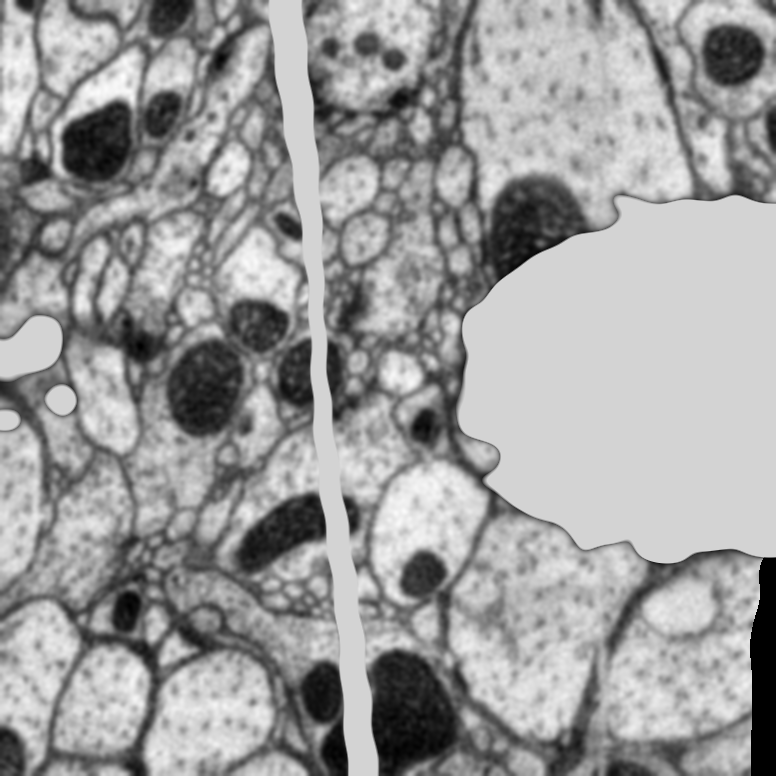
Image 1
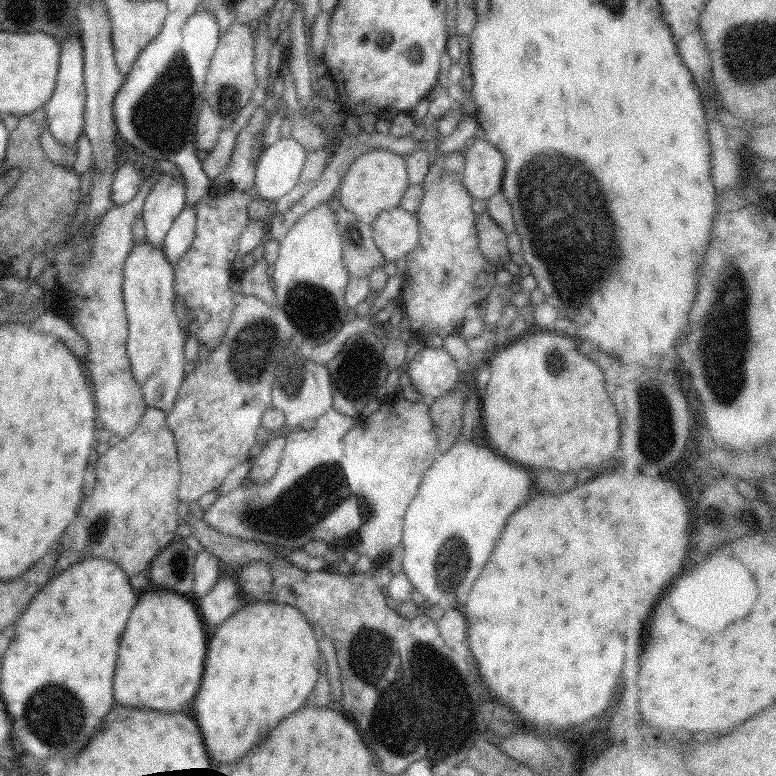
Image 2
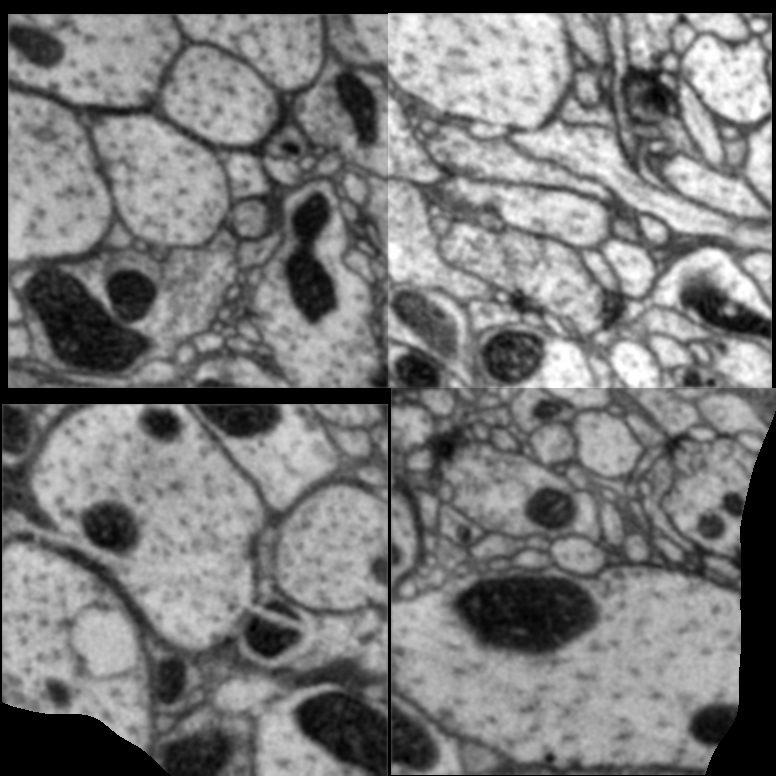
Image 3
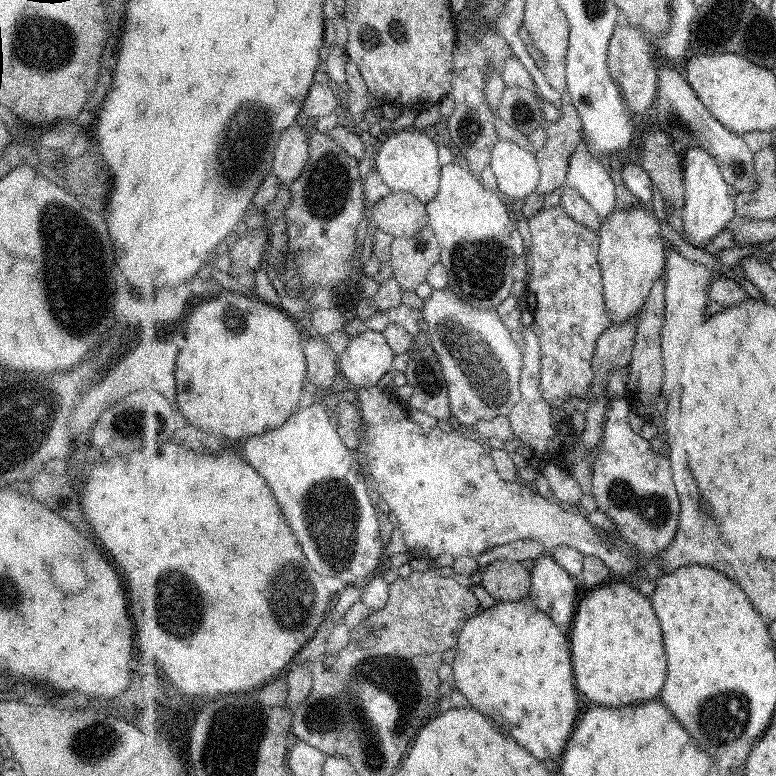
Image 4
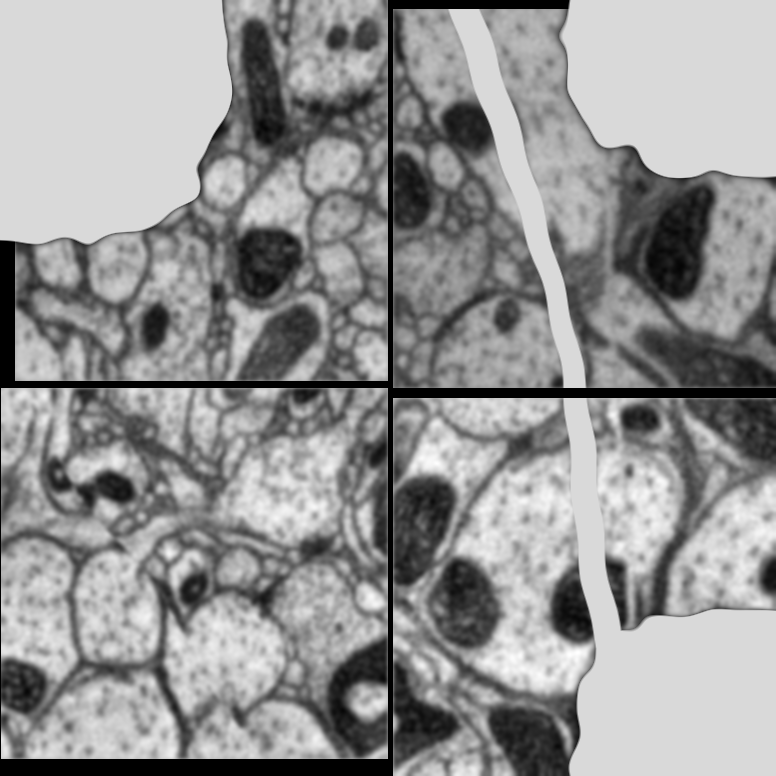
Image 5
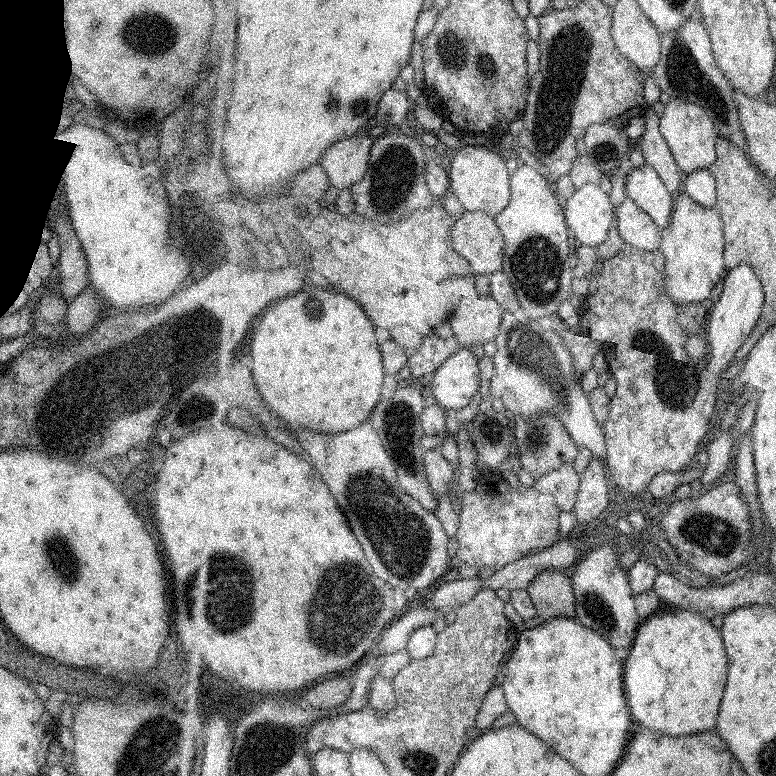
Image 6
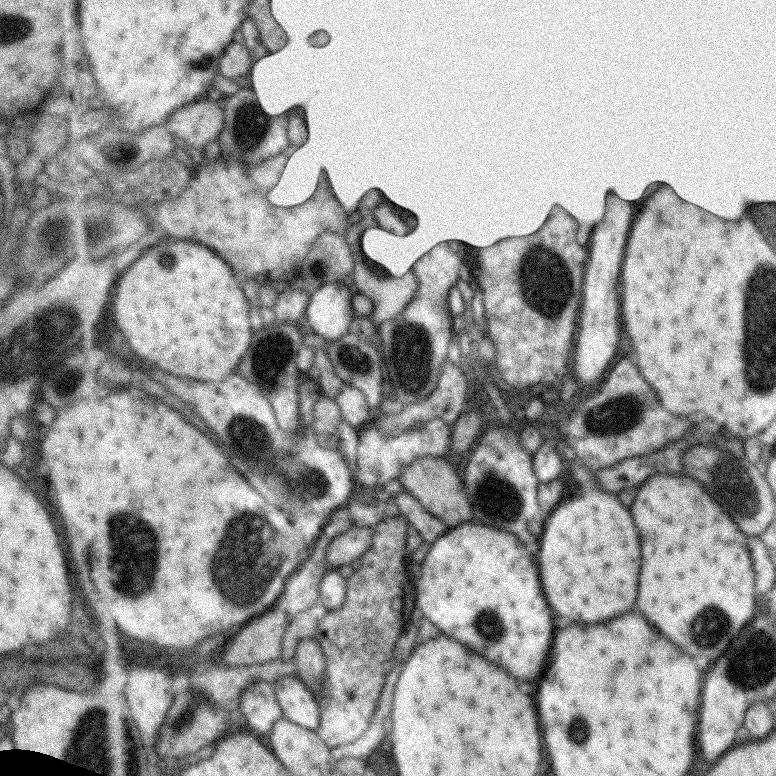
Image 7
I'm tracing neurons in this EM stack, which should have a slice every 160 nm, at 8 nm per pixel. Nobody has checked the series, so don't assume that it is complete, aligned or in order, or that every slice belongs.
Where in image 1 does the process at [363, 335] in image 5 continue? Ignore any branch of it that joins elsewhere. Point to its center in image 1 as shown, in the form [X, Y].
[399, 372]

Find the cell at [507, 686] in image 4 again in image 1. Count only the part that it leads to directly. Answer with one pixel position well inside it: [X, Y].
[215, 710]

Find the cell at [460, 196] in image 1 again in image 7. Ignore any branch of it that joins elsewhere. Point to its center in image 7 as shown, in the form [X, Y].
[200, 123]

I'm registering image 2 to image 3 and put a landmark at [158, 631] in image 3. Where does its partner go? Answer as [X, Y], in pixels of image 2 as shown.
[685, 542]

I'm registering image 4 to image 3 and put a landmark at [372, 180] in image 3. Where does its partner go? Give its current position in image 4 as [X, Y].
[589, 485]

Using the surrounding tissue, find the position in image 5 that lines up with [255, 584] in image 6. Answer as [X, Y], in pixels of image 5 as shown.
[552, 585]

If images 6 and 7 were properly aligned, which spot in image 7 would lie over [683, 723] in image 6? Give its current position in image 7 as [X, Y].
[601, 615]

